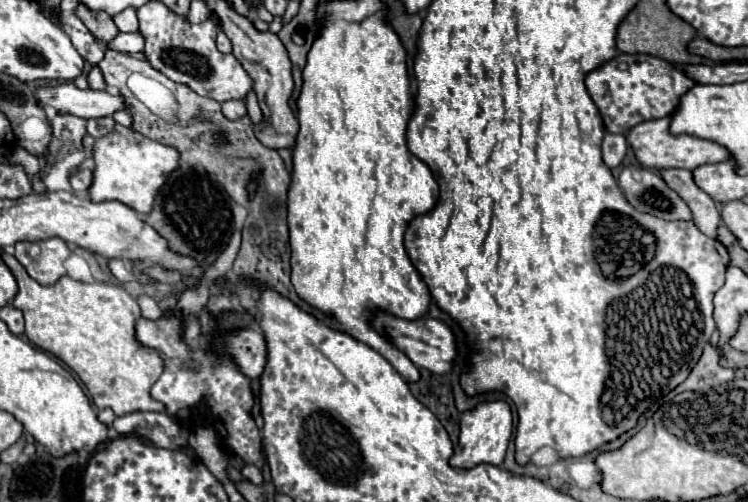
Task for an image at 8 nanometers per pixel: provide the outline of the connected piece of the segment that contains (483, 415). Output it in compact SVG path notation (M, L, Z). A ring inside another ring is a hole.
M503 399L477 403L473 409L461 415L461 435L459 435L459 445L455 447L451 465L463 467L463 469L475 467L479 463L501 465L511 439L511 431L513 431L513 415L511 415L511 407Z

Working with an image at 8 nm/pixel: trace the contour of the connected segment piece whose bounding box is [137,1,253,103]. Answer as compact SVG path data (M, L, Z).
M151 1L137 9L139 33L145 39L143 55L153 69L161 71L175 83L191 87L197 95L211 97L219 103L229 99L245 99L247 91L253 89L253 79L241 67L233 55L223 55L215 47L217 29L211 21L191 23L187 17L173 13L161 1Z

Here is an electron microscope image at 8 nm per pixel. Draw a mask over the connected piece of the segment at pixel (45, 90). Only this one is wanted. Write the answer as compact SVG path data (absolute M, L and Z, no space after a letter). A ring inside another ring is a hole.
M55 83L37 87L35 99L41 107L53 107L59 115L75 115L81 119L111 117L115 111L129 111L123 95L111 95L105 89L79 89L75 83Z

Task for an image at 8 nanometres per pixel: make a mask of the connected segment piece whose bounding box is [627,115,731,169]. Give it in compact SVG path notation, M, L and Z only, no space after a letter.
M667 115L665 119L639 123L627 133L627 141L633 147L633 151L637 155L637 161L643 167L653 167L653 169L667 169L667 167L695 169L695 167L705 165L705 163L721 163L721 161L731 159L731 153L715 141L699 139L695 135L673 135L669 131L669 123L671 123L671 115Z

